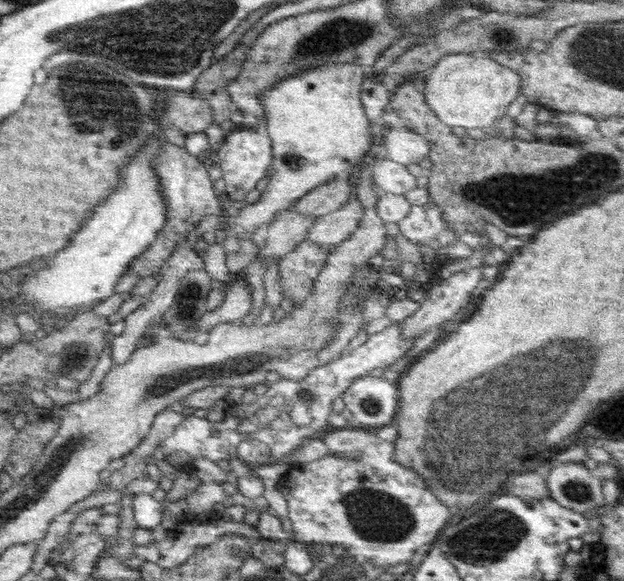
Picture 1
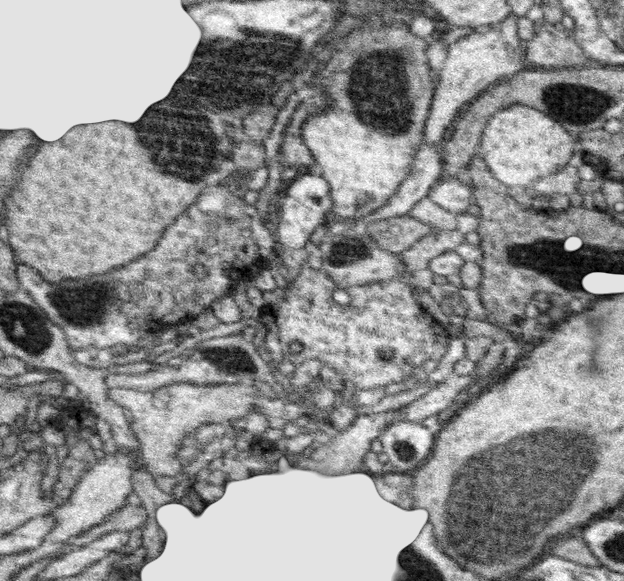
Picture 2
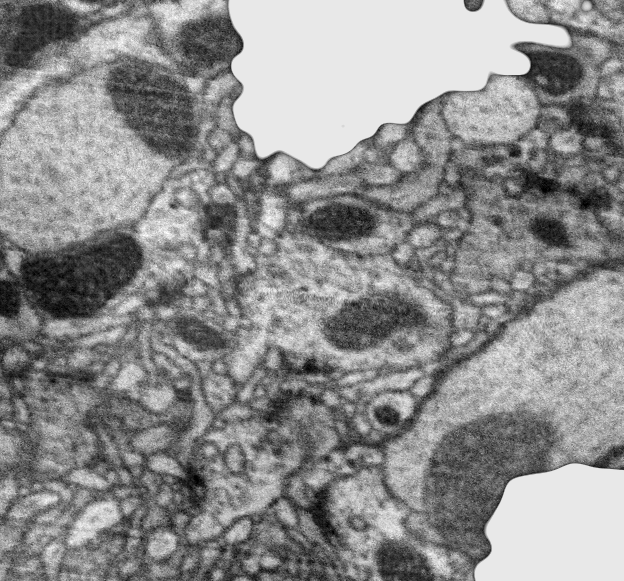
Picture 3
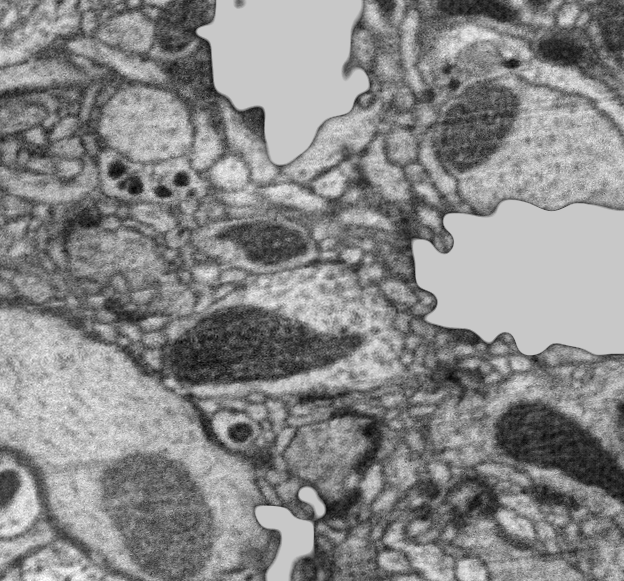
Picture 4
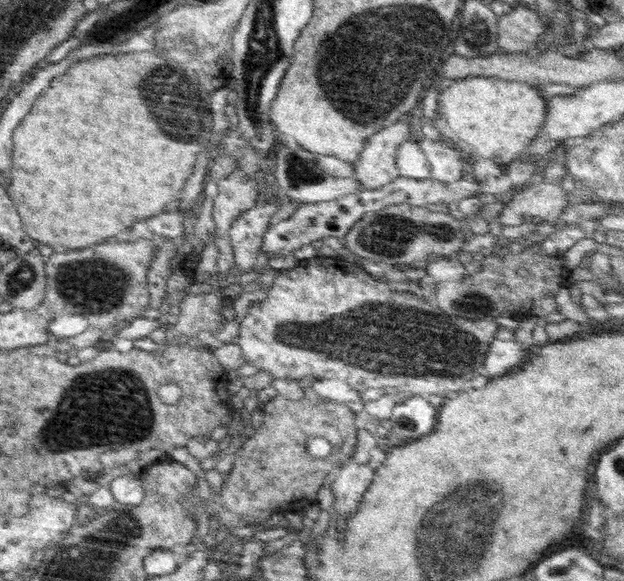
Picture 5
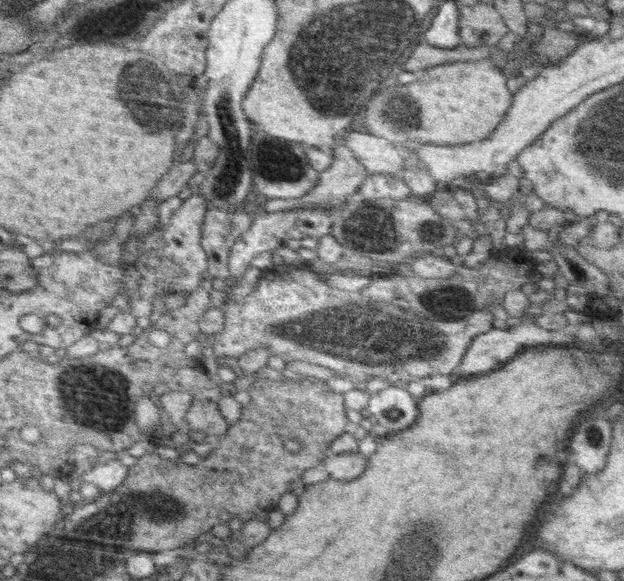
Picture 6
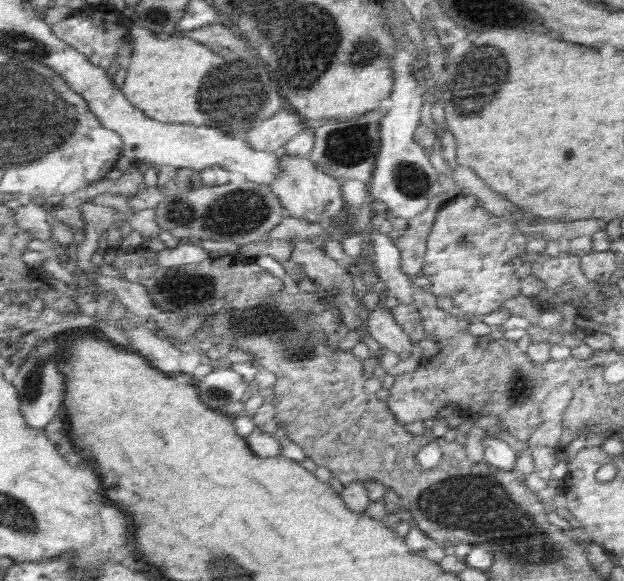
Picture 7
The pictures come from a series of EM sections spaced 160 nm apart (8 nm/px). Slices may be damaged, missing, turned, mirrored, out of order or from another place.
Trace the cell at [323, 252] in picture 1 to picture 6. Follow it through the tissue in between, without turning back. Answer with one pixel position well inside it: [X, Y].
[294, 315]

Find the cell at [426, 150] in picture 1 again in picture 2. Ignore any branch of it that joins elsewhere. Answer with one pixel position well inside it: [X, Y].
[452, 195]

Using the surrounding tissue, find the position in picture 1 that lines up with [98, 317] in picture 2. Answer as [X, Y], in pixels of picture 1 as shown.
[47, 292]

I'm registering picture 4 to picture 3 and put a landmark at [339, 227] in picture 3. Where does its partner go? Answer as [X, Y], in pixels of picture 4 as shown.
[289, 250]

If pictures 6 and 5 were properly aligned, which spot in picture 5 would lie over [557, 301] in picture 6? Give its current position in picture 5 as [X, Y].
[577, 308]

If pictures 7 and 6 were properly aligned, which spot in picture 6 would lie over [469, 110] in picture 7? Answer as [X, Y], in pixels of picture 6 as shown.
[157, 119]

